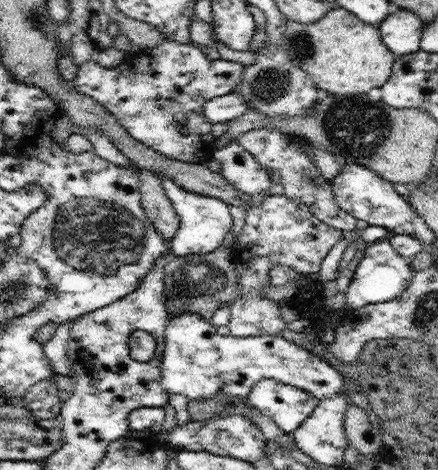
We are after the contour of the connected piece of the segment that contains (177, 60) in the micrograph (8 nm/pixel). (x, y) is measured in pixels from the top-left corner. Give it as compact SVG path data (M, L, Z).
M168 39L155 48L141 48L137 55L122 55L115 68L101 66L96 57L93 54L78 66L72 84L79 92L102 104L134 140L154 152L185 162L205 164L214 158L217 138L212 135L212 124L204 117L203 107L208 100L223 96L236 87L244 71L241 63L224 59L210 60L206 51L195 47L195 44L181 44Z

